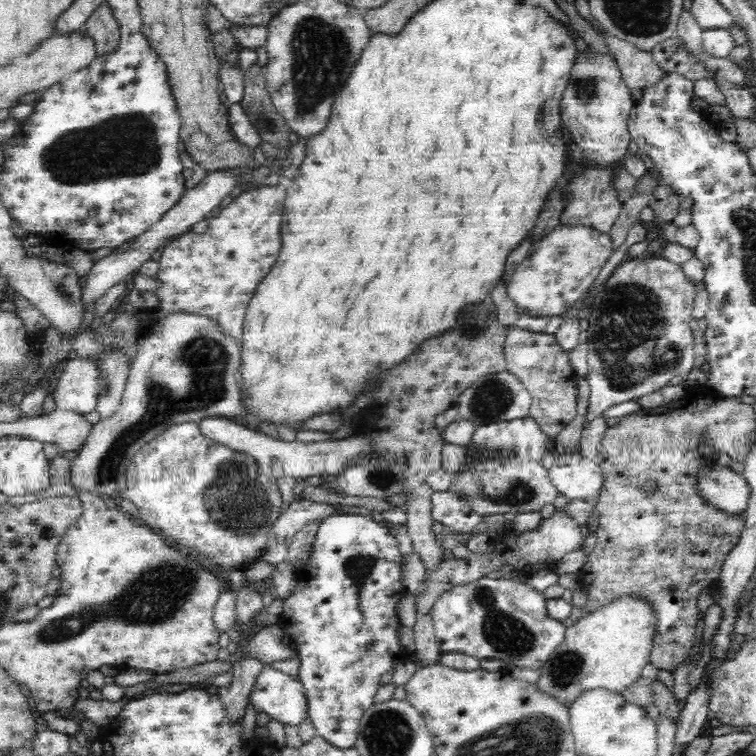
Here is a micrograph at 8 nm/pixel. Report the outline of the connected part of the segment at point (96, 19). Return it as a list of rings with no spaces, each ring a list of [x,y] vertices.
[[[108,1],[101,2],[87,18],[83,31],[96,43],[96,56],[115,49],[120,38],[119,24]]]

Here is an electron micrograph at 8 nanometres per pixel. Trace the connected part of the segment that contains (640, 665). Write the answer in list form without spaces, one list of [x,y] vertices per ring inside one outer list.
[[[626,593],[587,612],[574,625],[566,627],[564,640],[545,662],[538,687],[561,700],[565,706],[577,700],[582,690],[604,688],[623,692],[650,670],[651,651],[658,617],[646,595]]]

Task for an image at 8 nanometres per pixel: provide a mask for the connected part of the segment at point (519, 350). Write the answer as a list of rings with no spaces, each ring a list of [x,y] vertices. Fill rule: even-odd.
[[[513,325],[504,342],[506,368],[524,383],[532,400],[529,416],[537,423],[546,439],[553,444],[562,430],[576,418],[578,378],[570,364],[570,357],[560,348],[552,334],[534,334]]]

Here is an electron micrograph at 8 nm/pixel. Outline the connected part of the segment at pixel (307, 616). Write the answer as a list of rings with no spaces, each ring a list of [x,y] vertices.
[[[352,513],[334,514],[328,518],[322,519],[322,522],[320,522],[320,526],[314,537],[314,542],[311,544],[310,556],[302,566],[296,568],[296,588],[294,588],[288,598],[283,600],[283,610],[277,620],[275,628],[287,634],[296,642],[296,650],[301,661],[299,680],[302,684],[302,689],[304,689],[306,701],[308,702],[308,717],[314,724],[317,734],[325,741],[328,741],[328,744],[331,744],[334,748],[348,750],[355,747],[362,714],[375,704],[374,697],[380,687],[381,677],[388,672],[392,673],[396,665],[396,660],[400,658],[400,652],[402,652],[401,649],[403,647],[400,643],[401,638],[398,630],[400,630],[402,625],[398,618],[396,605],[406,594],[405,588],[401,583],[402,557],[398,538],[396,538],[394,534],[390,534],[388,526],[382,526],[382,524],[380,524],[379,518],[372,519],[368,518],[368,516]]]

